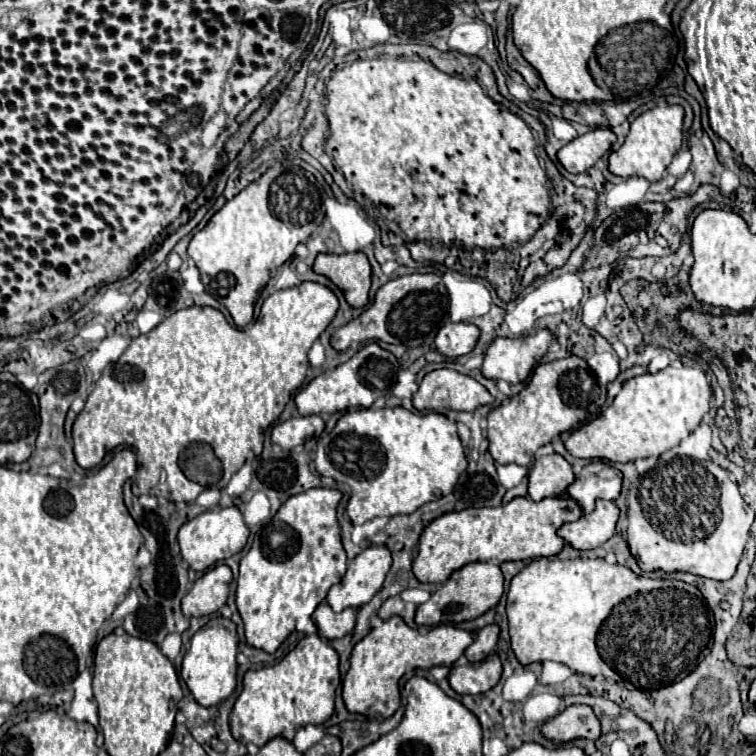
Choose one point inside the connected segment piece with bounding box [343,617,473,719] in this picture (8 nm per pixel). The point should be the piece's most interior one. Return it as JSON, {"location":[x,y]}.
{"location":[371,686]}

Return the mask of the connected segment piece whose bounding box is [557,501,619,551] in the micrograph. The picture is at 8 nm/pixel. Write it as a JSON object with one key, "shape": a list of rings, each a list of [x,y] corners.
{"shape":[[[597,501],[593,513],[583,515],[573,523],[565,523],[563,527],[559,527],[557,535],[573,549],[595,549],[601,547],[615,533],[617,519],[619,509],[613,501]]]}

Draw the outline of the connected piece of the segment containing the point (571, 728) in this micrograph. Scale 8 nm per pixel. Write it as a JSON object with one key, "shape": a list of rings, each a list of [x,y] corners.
{"shape":[[[571,705],[557,717],[549,719],[543,725],[543,735],[555,743],[567,743],[573,739],[591,739],[597,741],[601,735],[599,721],[591,707],[587,705]]]}

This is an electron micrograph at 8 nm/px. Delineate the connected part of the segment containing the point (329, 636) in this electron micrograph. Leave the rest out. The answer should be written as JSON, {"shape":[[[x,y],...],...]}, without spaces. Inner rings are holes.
{"shape":[[[321,603],[313,613],[313,621],[319,629],[319,635],[325,641],[333,641],[345,637],[355,627],[355,613],[353,609],[343,609],[341,613],[335,613],[333,609],[329,609],[327,603]]]}

